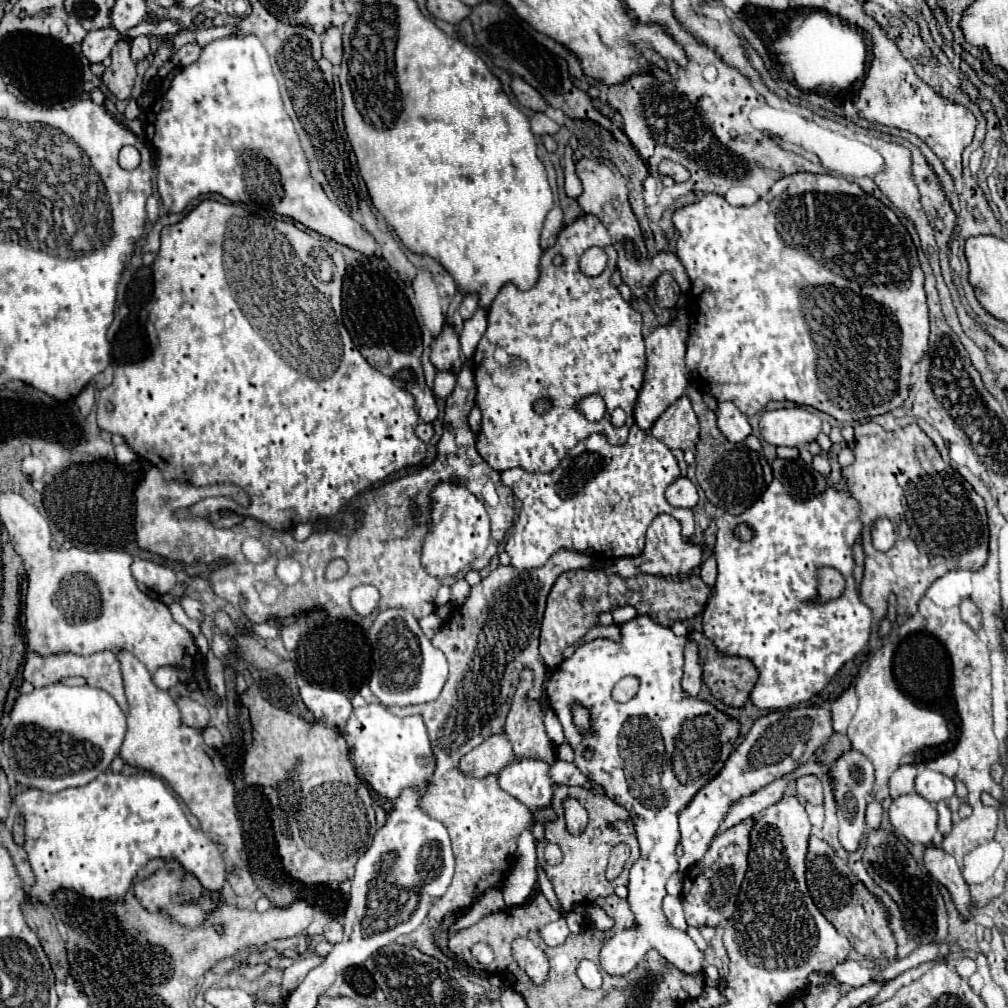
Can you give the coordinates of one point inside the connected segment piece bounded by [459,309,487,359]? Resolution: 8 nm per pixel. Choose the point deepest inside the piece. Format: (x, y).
(473, 329)

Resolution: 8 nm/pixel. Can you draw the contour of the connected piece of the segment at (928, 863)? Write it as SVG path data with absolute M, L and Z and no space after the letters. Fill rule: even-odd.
M929 843L925 849L925 867L939 883L943 883L949 889L959 913L963 917L967 917L969 905L971 905L969 889L967 889L967 883L961 875L961 869L959 869L955 857L945 853L941 847L935 847L933 843Z

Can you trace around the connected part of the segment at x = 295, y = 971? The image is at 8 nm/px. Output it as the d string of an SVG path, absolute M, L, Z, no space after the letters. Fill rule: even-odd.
M307 955L307 957L301 957L299 961L295 961L289 969L283 971L283 989L281 993L287 997L291 991L295 991L295 987L303 981L303 977L313 969L317 967L319 963L323 963L323 957L319 955Z

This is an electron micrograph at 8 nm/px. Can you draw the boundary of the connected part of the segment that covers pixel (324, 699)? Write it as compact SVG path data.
M301 685L301 699L307 709L315 715L315 721L333 727L335 731L343 731L349 715L353 713L351 699L335 689L319 687L319 685Z

